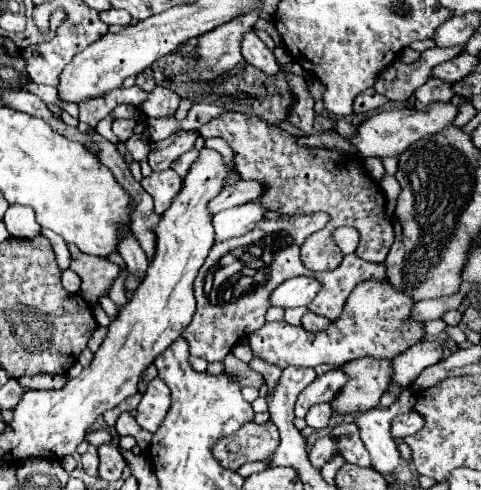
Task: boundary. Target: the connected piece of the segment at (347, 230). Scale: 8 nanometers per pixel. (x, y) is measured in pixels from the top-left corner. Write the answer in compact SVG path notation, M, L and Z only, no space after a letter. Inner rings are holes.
M340 227L334 233L334 239L338 243L338 247L342 249L342 253L354 253L358 247L358 231L354 227Z

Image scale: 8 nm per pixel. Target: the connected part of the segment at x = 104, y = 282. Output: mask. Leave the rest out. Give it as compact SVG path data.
M68 245L72 263L70 269L76 271L82 279L82 297L88 303L96 303L102 295L108 295L114 279L120 273L120 267L116 263L110 263L104 257L80 253L76 245Z

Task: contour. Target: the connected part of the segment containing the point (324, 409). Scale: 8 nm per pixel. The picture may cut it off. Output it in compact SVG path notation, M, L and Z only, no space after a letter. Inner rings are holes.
M320 403L320 405L312 405L308 415L306 415L306 423L314 429L324 429L330 425L330 419L334 415L334 409L330 403Z

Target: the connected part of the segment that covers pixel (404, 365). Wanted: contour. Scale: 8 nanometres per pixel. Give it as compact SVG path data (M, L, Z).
M422 339L420 343L408 347L404 353L392 359L394 367L394 383L410 387L422 369L438 363L442 359L442 345L436 339Z

